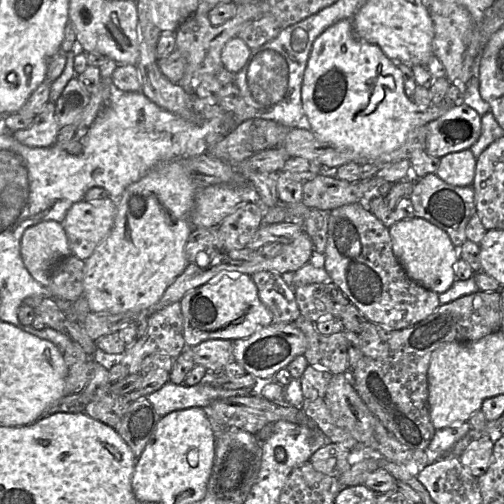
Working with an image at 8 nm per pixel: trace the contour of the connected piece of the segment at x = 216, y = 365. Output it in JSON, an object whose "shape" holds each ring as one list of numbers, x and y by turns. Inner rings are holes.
{"shape":[[211,339,187,347,195,364,202,365,208,372,224,371,225,366,234,361,232,341]]}

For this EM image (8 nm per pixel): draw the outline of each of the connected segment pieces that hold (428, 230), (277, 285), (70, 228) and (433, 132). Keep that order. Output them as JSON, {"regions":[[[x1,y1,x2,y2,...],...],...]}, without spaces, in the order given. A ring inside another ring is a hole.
{"regions":[[[422,218,401,220,389,228,393,253,402,265,407,276,415,283,442,294,457,280,455,265,458,250,445,231]],[[260,271,251,275,263,304,272,313,273,323,293,323,300,315,293,286,284,282,282,275]],[[110,197,101,202,75,203,62,222,71,255,85,262,111,232,116,213,116,201]],[[455,104,445,114,427,124,427,154,441,159,449,153,471,149,481,135,481,118,482,115,466,104]]]}

